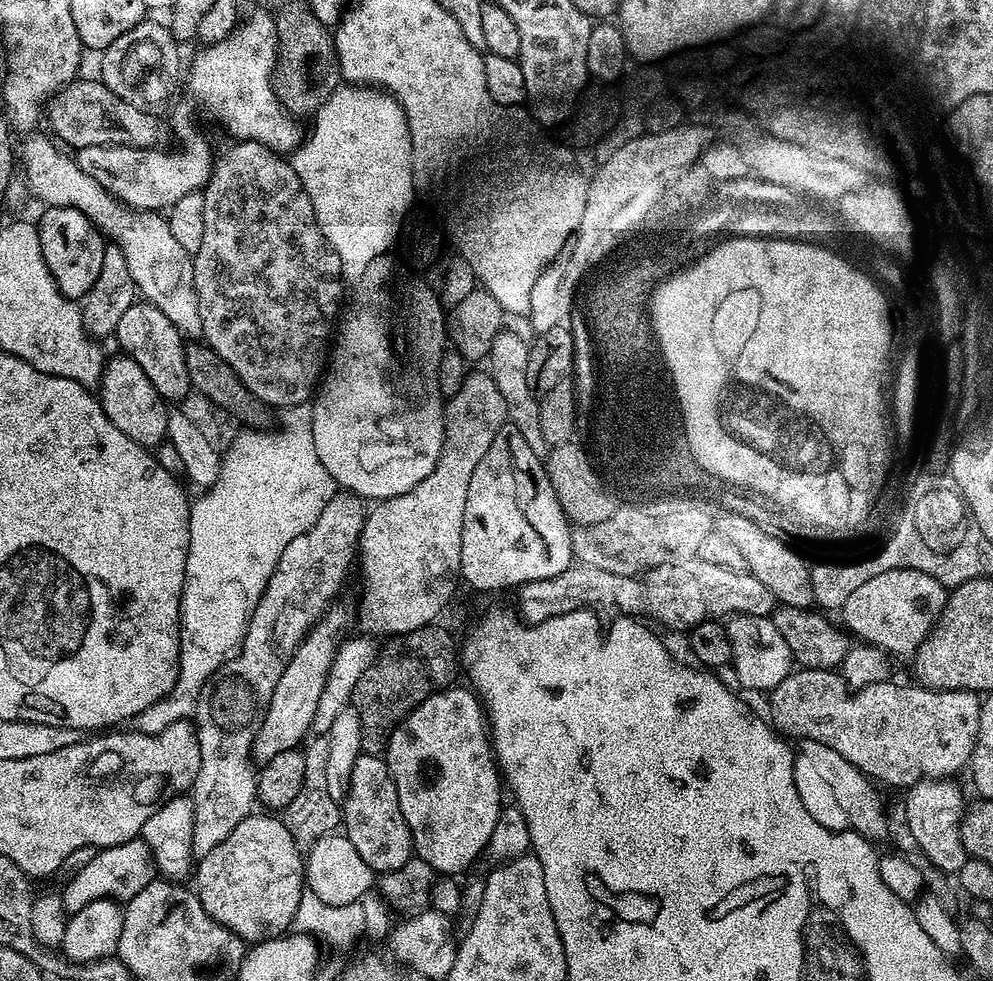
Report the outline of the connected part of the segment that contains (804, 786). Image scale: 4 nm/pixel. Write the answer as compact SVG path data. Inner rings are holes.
M803 740L798 747L793 755L795 789L798 790L798 796L810 814L810 818L816 817L816 776L828 776L828 784L832 784L832 788L836 788L836 800L840 800L840 808L844 808L844 812L848 812L848 816L852 816L852 824L856 824L853 831L857 832L860 828L864 828L864 824L868 824L868 828L864 828L864 836L873 842L885 839L886 816L884 811L886 803L884 804L883 798L876 793L877 785L860 769L855 768L849 760L842 758L842 754L838 754L838 750L830 750L830 746L822 746L813 740ZM860 812L872 812L872 816L876 816L876 820L864 820L864 816L860 816Z

